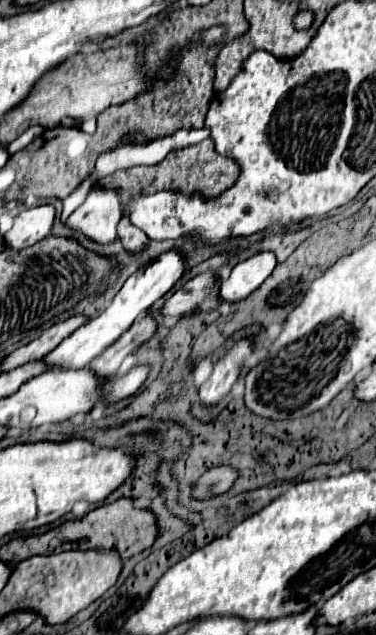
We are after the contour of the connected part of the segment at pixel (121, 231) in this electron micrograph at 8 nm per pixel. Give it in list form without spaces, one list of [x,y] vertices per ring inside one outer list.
[[[124,216],[118,224],[118,236],[122,238],[122,244],[130,252],[142,252],[146,248],[146,242],[142,238],[142,232],[130,224],[128,216]]]

